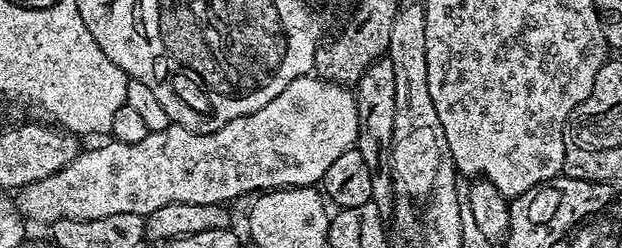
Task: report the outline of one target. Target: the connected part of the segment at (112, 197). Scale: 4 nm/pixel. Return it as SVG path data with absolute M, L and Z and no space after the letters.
M311 74L288 82L288 86L284 86L284 90L280 90L280 94L276 94L276 98L272 98L272 102L268 102L268 106L260 106L260 110L256 110L252 114L244 114L240 118L232 118L232 122L220 126L220 130L215 132L193 132L179 124L170 123L164 130L149 132L141 142L125 144L119 140L114 140L109 142L110 144L100 145L99 148L90 148L87 152L86 149L79 151L77 158L72 162L68 162L68 166L64 166L64 170L56 170L56 174L52 174L48 178L40 178L40 182L32 182L26 188L21 189L20 208L31 221L33 221L32 219L46 220L45 222L53 222L55 220L95 220L96 218L108 218L108 214L136 214L145 218L151 216L156 210L160 210L160 206L168 206L168 202L226 204L231 202L230 200L236 199L237 196L248 195L249 192L261 194L267 190L277 190L280 188L308 188L317 185L324 178L324 174L328 174L328 166L332 166L332 162L336 162L336 158L340 158L340 154L344 154L349 148L355 147L357 142L358 111L356 110L353 91L349 87L333 80L324 80L317 74Z

